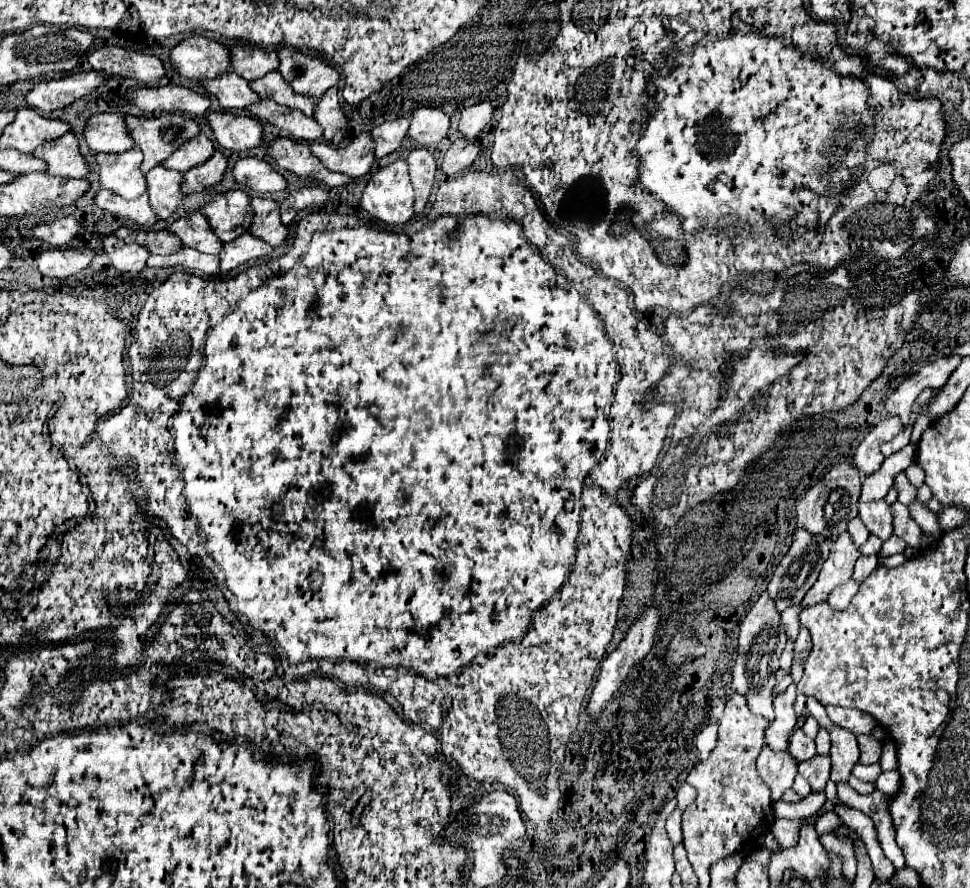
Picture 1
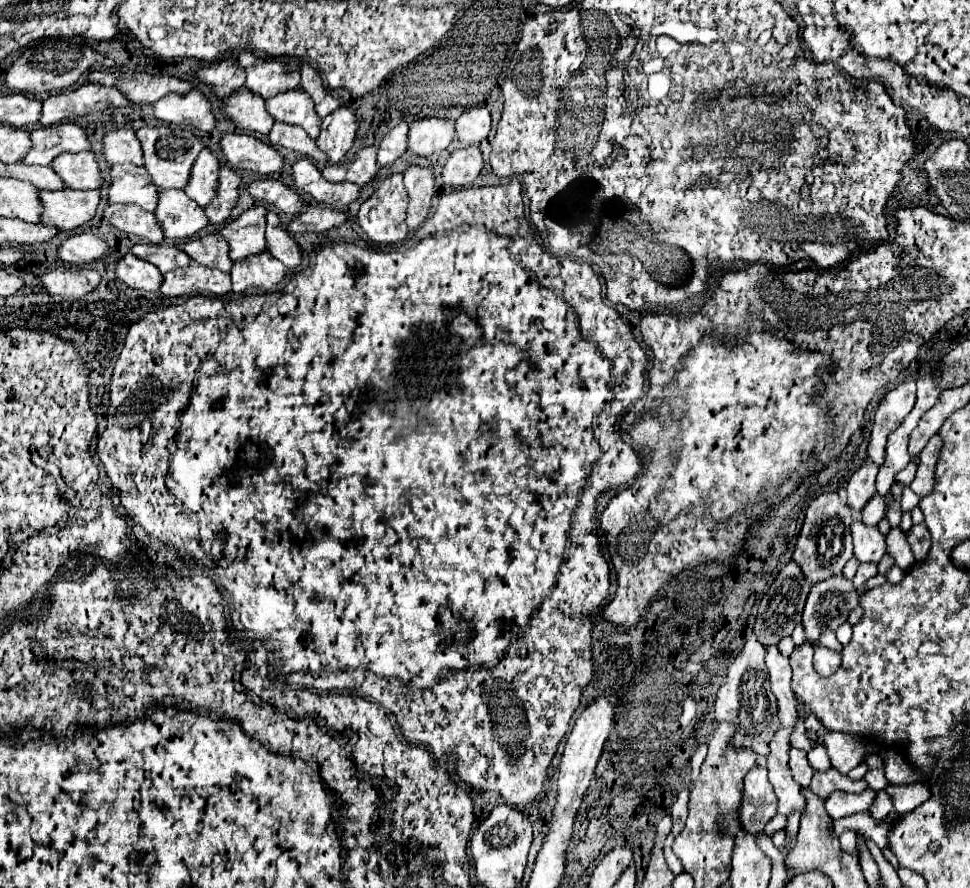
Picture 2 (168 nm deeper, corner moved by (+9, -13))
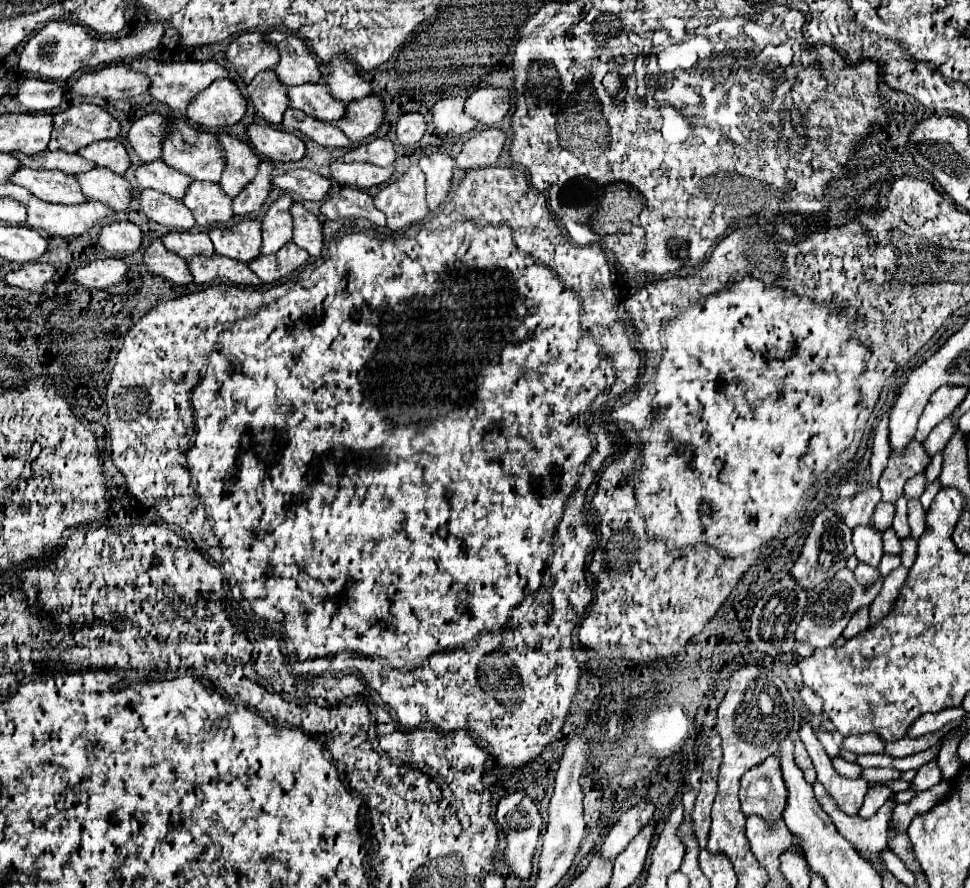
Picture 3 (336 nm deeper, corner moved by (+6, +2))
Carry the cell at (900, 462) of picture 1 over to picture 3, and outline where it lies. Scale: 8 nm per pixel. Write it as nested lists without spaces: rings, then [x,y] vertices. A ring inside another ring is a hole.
[[[878,503],[876,507],[876,513],[874,513],[874,519],[872,519],[872,525],[876,531],[884,533],[886,529],[892,527],[892,519],[894,519],[894,505],[888,505],[888,503]]]

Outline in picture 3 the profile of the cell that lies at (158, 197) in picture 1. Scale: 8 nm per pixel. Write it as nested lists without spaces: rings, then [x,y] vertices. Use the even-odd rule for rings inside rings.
[[[194,181],[184,197],[184,205],[188,205],[196,225],[200,227],[226,223],[234,217],[232,197],[228,197],[222,187],[212,181]]]

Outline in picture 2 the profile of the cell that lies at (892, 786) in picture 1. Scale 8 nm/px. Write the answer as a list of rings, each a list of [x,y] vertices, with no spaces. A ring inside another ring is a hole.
[[[913,782],[913,784],[905,784],[905,786],[891,786],[889,784],[885,788],[885,792],[891,796],[897,814],[911,812],[913,808],[917,808],[919,804],[923,804],[931,796],[929,786],[925,782]]]

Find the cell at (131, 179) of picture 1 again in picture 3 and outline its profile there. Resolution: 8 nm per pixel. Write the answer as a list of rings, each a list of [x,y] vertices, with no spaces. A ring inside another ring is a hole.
[[[162,159],[152,163],[142,163],[136,169],[136,179],[142,189],[156,189],[162,193],[168,193],[176,199],[184,199],[192,177],[168,167]]]

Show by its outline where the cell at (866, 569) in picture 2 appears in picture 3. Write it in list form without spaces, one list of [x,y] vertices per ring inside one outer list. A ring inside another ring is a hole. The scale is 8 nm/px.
[[[858,565],[856,571],[854,571],[854,575],[856,575],[856,581],[858,581],[864,589],[870,589],[870,587],[882,577],[880,571],[878,571],[878,569],[872,569],[870,565]]]

